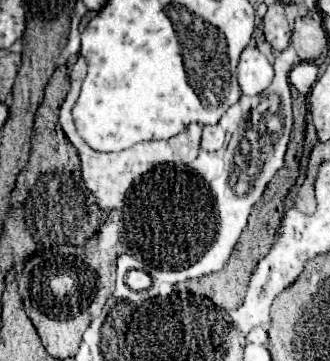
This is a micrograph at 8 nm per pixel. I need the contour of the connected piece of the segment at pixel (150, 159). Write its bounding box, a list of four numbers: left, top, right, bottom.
[60,56,202,210]

